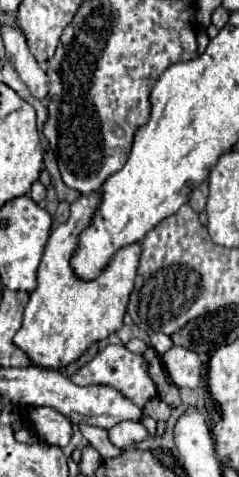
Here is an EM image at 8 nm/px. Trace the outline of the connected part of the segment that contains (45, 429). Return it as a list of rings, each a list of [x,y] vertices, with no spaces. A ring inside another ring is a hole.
[[[34,406],[22,412],[22,416],[28,418],[34,426],[34,432],[52,446],[64,448],[72,438],[72,422],[54,408]]]

